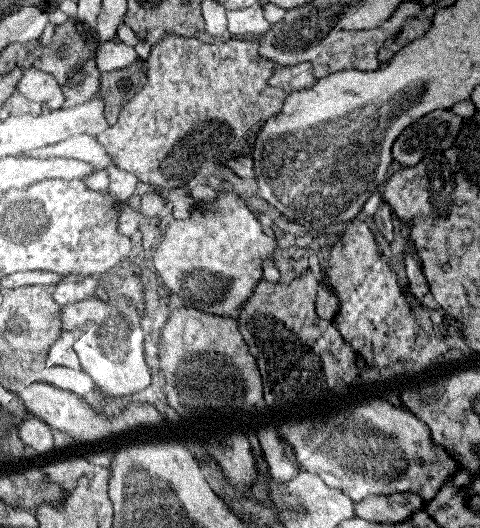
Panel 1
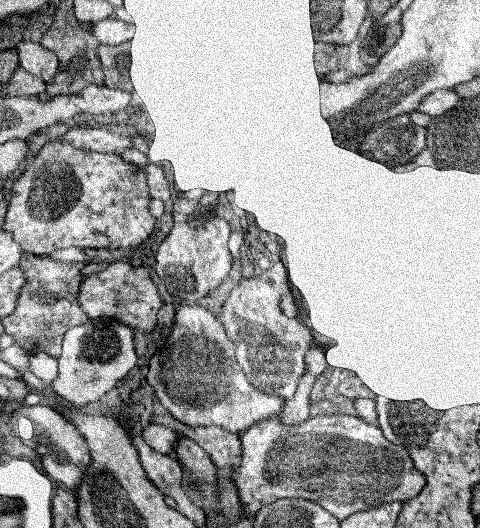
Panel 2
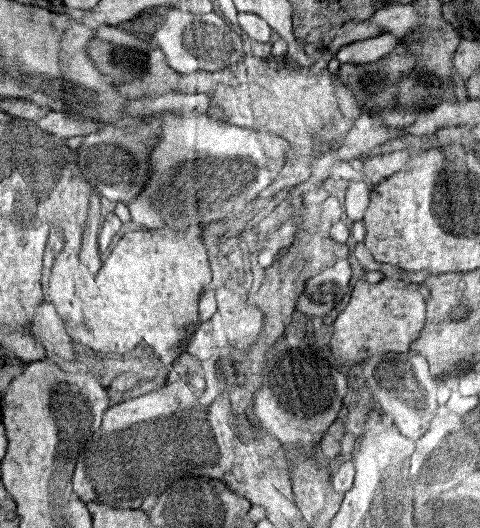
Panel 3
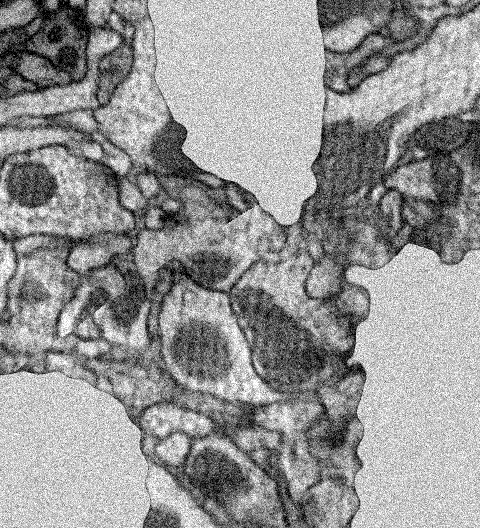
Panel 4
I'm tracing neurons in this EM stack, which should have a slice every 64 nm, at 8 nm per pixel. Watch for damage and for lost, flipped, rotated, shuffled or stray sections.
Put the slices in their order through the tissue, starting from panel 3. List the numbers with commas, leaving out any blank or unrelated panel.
3, 2, 1, 4

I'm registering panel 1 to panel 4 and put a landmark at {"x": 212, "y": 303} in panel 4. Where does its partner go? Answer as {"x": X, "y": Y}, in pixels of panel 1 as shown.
{"x": 220, "y": 331}

